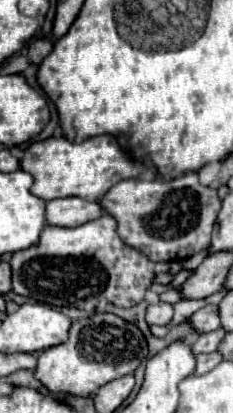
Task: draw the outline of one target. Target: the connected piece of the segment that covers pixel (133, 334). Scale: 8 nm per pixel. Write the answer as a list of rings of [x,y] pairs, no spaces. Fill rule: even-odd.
[[[96,313],[88,319],[74,321],[66,343],[40,353],[34,377],[50,393],[88,397],[108,381],[134,373],[134,369],[140,365],[140,361],[146,355],[148,355],[148,345],[136,325],[112,313]]]

